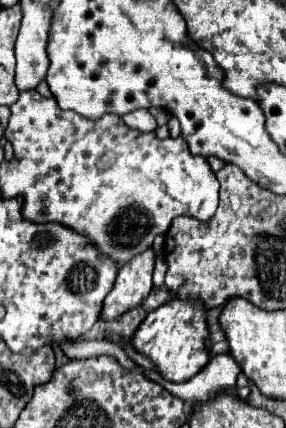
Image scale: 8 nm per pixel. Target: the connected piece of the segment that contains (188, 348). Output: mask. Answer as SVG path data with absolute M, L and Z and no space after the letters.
M173 299L159 309L151 311L145 321L137 327L131 337L131 345L135 351L153 361L159 369L161 377L171 383L183 383L193 377L193 373L201 371L201 365L209 361L209 331L205 323L205 309L201 303L189 303L181 299Z

